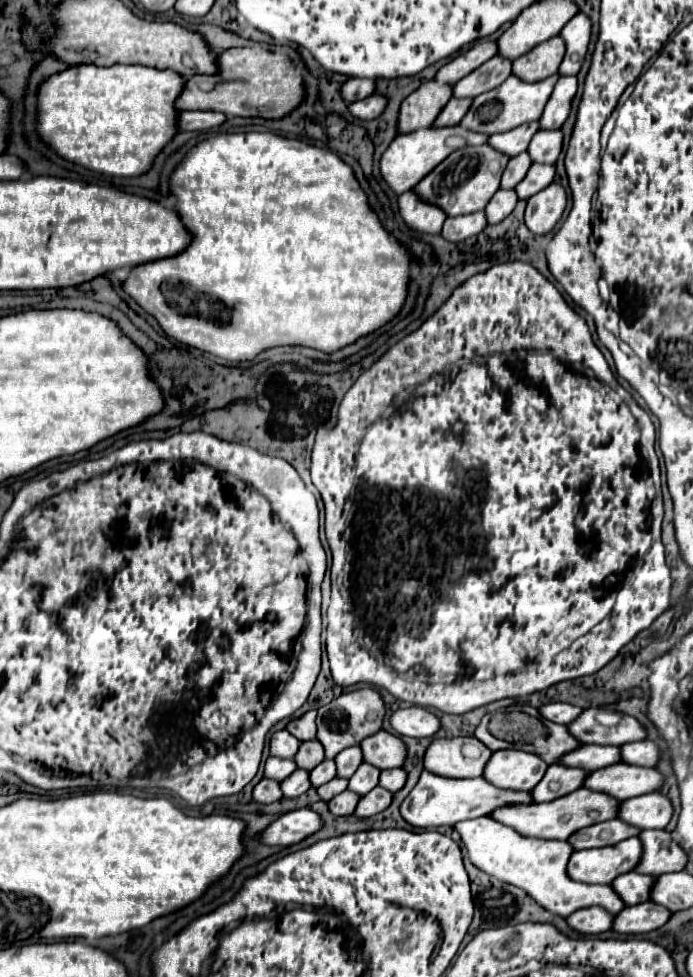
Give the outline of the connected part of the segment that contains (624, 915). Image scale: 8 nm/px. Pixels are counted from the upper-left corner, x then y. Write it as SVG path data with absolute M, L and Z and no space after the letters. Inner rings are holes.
M644 901L638 905L624 907L620 913L614 915L612 929L616 933L648 933L662 927L670 919L670 911L658 903Z

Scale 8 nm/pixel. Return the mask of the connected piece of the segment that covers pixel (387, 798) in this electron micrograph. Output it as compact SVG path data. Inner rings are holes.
M374 787L370 793L360 797L354 815L356 817L372 817L372 815L384 811L390 803L392 803L392 793L382 787Z

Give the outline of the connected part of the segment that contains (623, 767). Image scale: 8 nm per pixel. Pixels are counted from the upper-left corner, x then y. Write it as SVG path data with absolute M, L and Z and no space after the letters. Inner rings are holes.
M614 763L596 771L590 771L584 779L584 787L590 791L606 793L618 801L658 791L662 787L662 775L650 767Z

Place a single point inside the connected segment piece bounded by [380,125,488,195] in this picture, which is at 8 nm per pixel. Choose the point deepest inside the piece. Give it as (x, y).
(409, 157)

